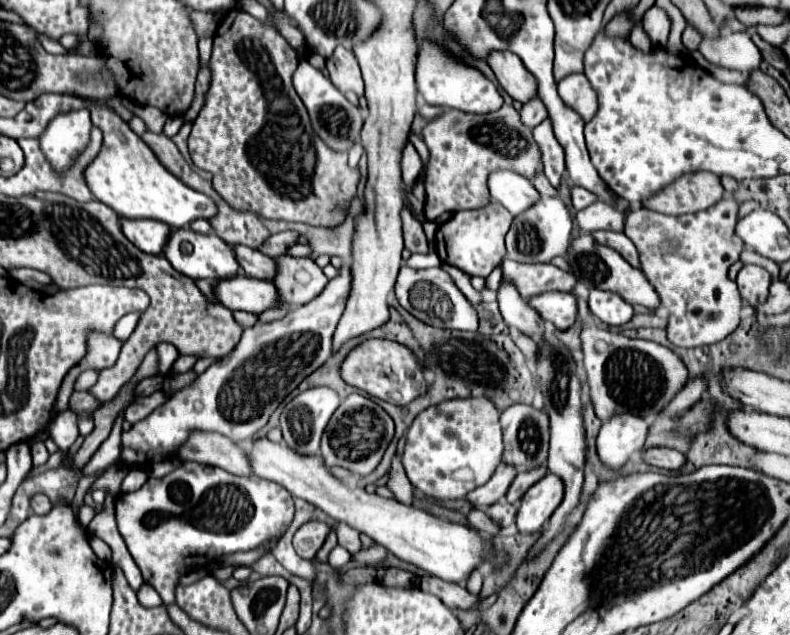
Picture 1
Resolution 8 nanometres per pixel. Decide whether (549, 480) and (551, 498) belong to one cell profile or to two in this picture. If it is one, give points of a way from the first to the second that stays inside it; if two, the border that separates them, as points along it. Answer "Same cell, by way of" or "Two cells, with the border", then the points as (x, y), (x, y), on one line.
Same cell, by way of (549, 490)

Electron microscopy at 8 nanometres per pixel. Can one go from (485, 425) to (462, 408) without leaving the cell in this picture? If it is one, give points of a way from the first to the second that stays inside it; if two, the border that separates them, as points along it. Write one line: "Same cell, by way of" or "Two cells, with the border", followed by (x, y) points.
Same cell, by way of (472, 418)

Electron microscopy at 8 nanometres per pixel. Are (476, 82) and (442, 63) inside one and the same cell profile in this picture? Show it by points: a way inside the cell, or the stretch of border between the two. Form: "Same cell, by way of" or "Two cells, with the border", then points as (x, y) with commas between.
Same cell, by way of (457, 77)

